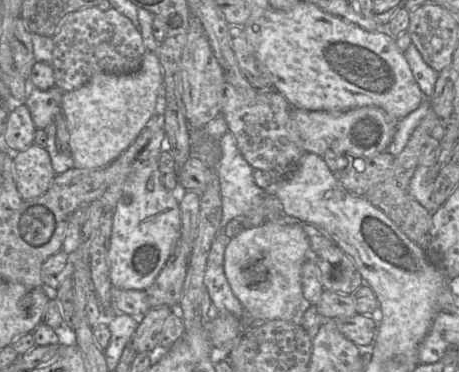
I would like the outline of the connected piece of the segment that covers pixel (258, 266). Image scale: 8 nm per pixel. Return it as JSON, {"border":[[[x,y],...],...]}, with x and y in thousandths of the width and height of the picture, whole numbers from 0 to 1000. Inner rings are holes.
{"border":[[[588,589],[501,642],[488,675],[488,734],[551,866],[612,858],[654,871],[660,836],[678,823],[660,798],[656,766],[656,720],[673,688],[675,648],[654,602]]]}

